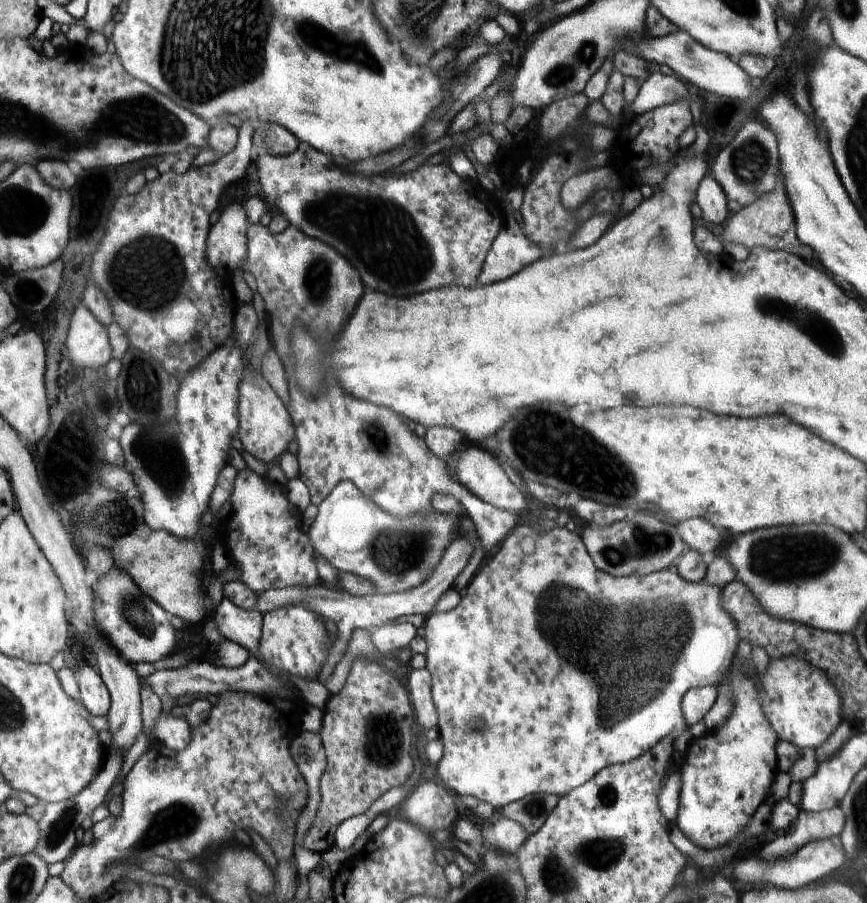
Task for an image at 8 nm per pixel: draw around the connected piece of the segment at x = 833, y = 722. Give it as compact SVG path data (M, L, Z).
M796 656L776 658L768 663L764 674L757 676L762 686L757 692L760 706L764 706L764 714L780 740L787 740L800 750L816 750L844 721L840 692L820 668L814 668L806 660Z

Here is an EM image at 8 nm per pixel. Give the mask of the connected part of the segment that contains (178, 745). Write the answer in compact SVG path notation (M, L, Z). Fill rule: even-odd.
M164 711L156 722L154 734L159 739L159 744L168 751L182 752L192 744L192 738L194 738L192 729L193 726L185 716L176 717Z

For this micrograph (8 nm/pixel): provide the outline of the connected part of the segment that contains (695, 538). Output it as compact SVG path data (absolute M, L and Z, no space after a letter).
M690 518L676 525L676 532L682 538L686 548L695 550L703 555L707 564L716 556L716 548L720 544L720 534L716 528L704 518Z

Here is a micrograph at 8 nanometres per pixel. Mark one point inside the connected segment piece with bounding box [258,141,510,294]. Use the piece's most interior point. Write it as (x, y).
(429, 228)

